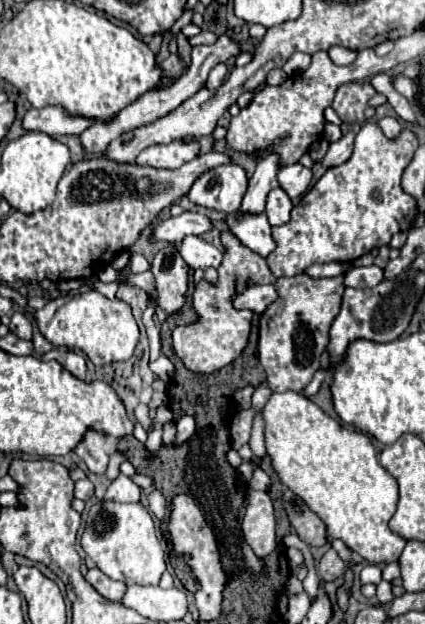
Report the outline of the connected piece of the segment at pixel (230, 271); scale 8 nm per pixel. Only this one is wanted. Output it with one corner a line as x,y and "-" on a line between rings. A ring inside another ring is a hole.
221,234
221,242
225,246
225,256
219,266
219,282
217,286
201,280
193,292
193,308
197,312
197,320
193,324
177,326
173,330
173,348
175,354
183,360
183,364
191,372
211,374
229,366
237,356
241,356
243,348
247,346
247,338
251,332
251,312
249,310
235,310
231,306
235,294
245,290
245,280
253,280
253,284
275,284
275,276
271,274
267,262
247,250
233,234

